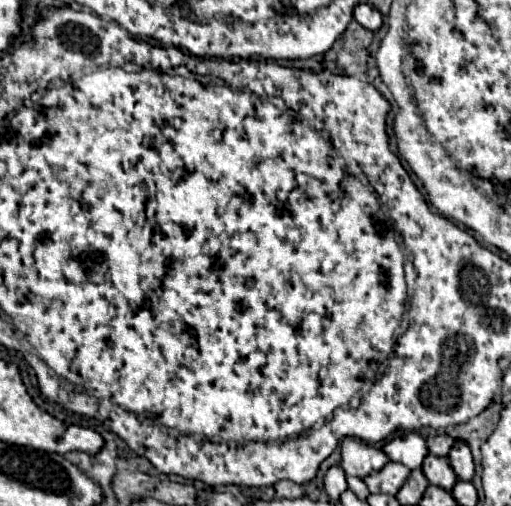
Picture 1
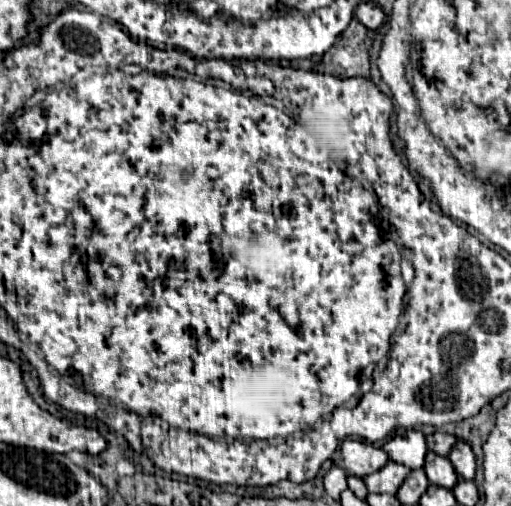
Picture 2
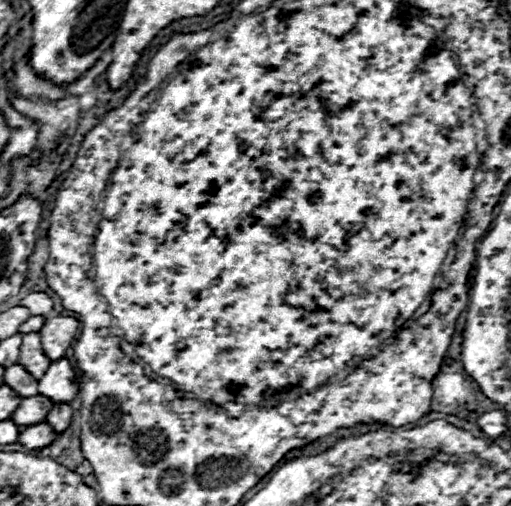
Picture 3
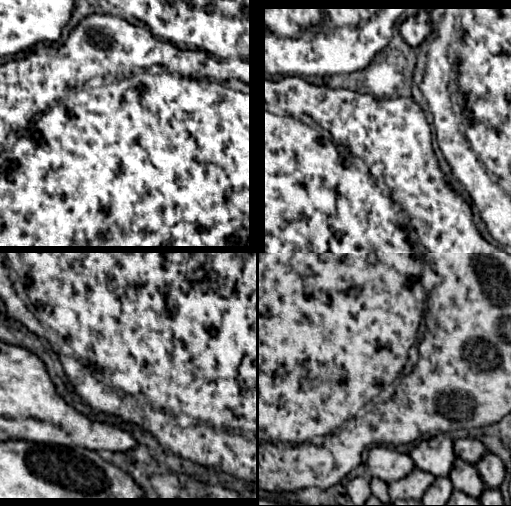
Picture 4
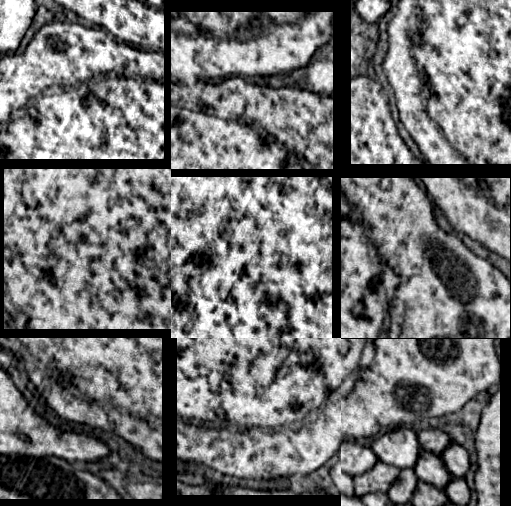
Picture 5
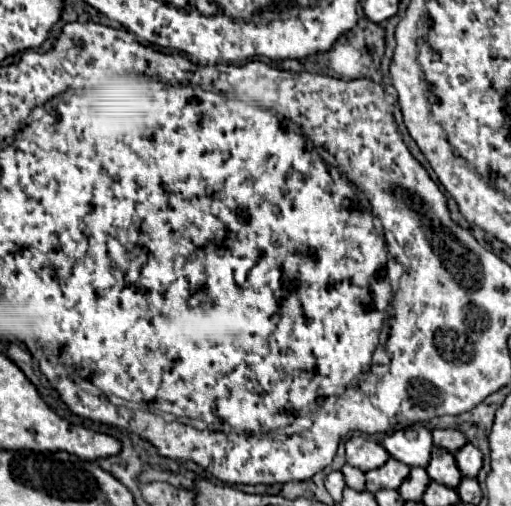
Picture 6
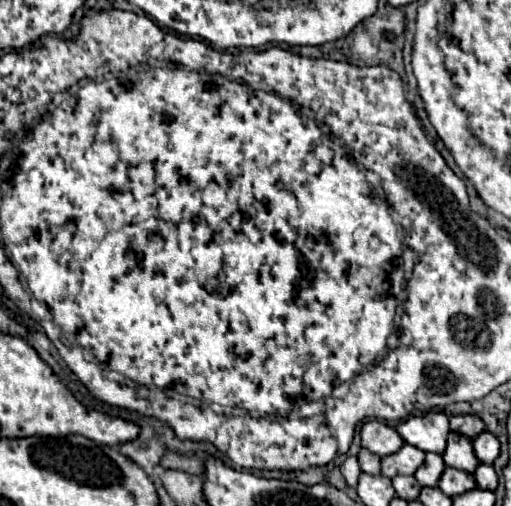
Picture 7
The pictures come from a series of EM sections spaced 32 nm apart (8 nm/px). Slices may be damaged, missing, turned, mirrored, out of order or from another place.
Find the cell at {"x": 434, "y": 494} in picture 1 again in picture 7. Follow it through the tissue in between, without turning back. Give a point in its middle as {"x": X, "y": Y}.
{"x": 455, "y": 483}

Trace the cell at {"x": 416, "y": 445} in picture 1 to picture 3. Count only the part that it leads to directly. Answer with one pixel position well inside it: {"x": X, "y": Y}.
{"x": 57, "y": 385}

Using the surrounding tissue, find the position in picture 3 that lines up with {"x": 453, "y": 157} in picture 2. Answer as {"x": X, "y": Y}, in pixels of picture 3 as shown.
{"x": 338, "y": 476}

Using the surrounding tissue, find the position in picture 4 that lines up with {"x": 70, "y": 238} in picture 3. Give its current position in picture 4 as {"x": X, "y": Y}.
{"x": 290, "y": 468}

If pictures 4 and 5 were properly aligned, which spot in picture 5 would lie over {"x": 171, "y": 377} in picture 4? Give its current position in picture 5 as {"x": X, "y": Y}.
{"x": 137, "y": 383}

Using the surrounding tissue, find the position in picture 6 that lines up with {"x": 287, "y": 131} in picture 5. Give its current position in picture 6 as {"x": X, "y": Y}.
{"x": 307, "y": 115}

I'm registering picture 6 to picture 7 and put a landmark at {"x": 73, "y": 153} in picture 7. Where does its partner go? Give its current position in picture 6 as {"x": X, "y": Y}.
{"x": 55, "y": 169}

